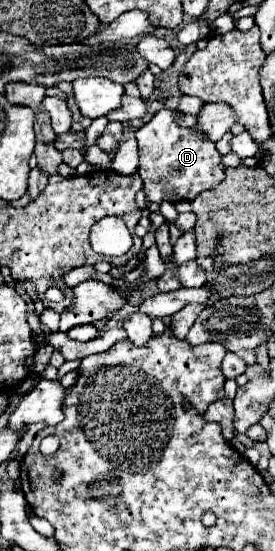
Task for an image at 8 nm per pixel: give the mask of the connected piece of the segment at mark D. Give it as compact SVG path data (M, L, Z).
M159 110L145 126L135 132L139 142L139 176L145 184L145 196L149 202L179 202L193 200L201 192L219 186L225 180L225 166L221 164L221 154L205 134L197 134L193 128L183 128L177 124L177 118L183 116L177 110Z

